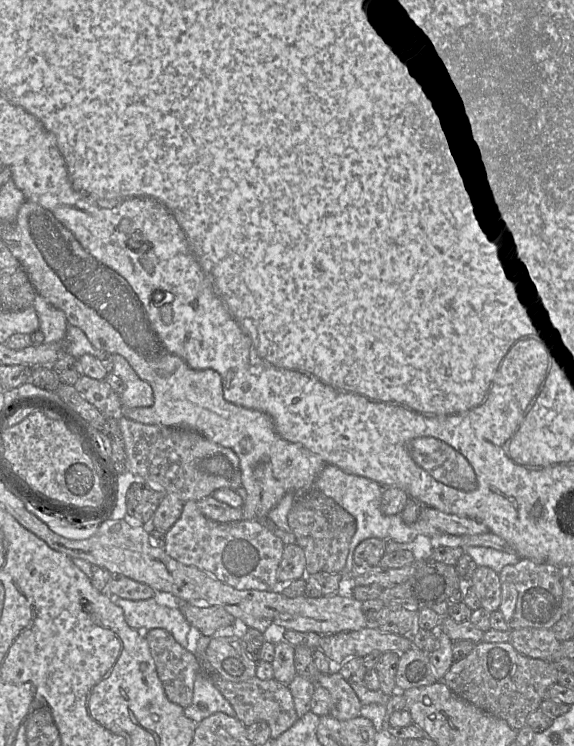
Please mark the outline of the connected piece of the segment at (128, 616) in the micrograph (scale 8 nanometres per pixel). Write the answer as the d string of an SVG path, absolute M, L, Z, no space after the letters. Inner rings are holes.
M111 596L111 600L123 610L125 621L131 628L138 631L164 629L181 646L187 648L187 635L191 625L180 609L159 605L153 598L133 601Z

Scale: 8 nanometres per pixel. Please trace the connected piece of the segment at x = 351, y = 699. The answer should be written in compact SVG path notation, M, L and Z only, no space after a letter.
M326 673L319 676L317 685L328 690L331 696L329 715L345 721L360 715L362 703L350 684L339 673Z

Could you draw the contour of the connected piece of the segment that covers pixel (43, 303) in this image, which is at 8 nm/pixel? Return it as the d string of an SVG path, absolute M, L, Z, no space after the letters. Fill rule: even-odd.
M38 294L34 299L33 307L39 318L39 330L44 335L44 343L64 345L68 328L65 314Z

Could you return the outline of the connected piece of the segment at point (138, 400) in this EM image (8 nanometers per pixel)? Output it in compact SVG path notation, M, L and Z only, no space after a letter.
M113 354L112 372L124 383L124 391L120 395L124 408L148 407L154 403L152 387L137 375L123 356Z

